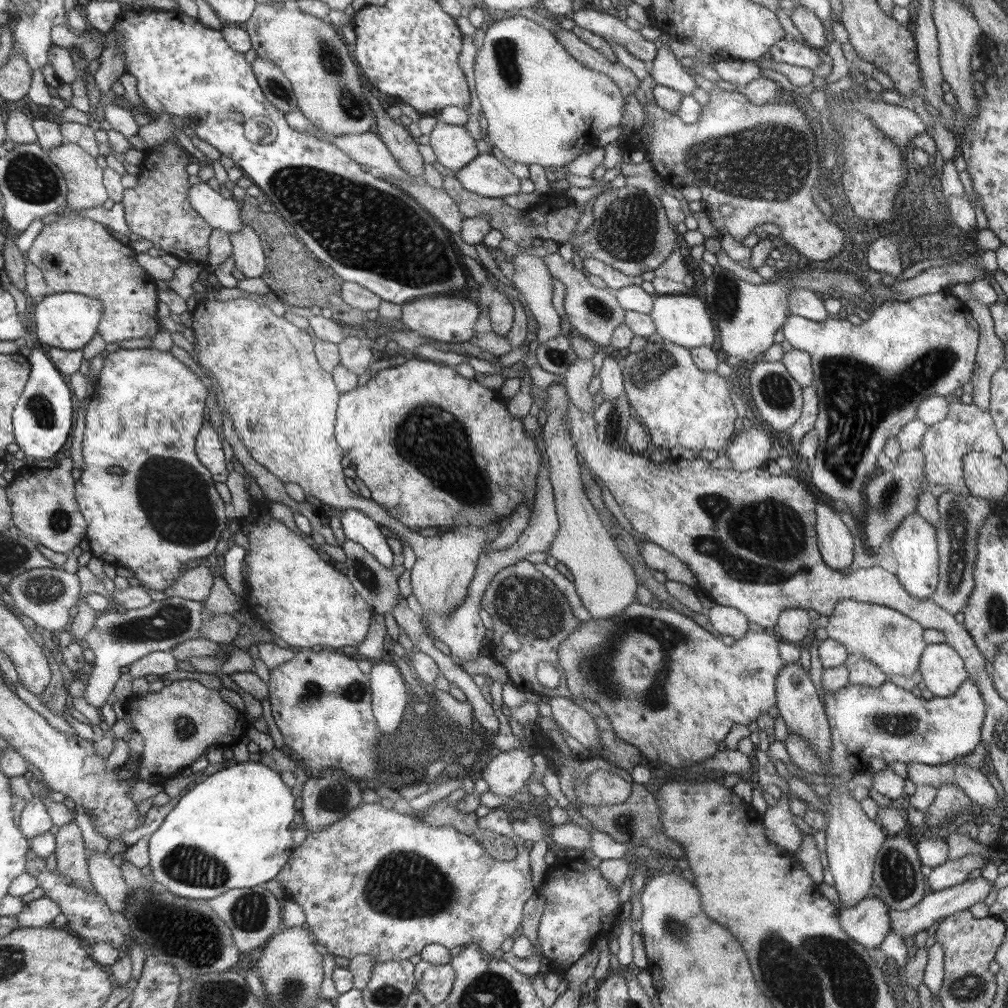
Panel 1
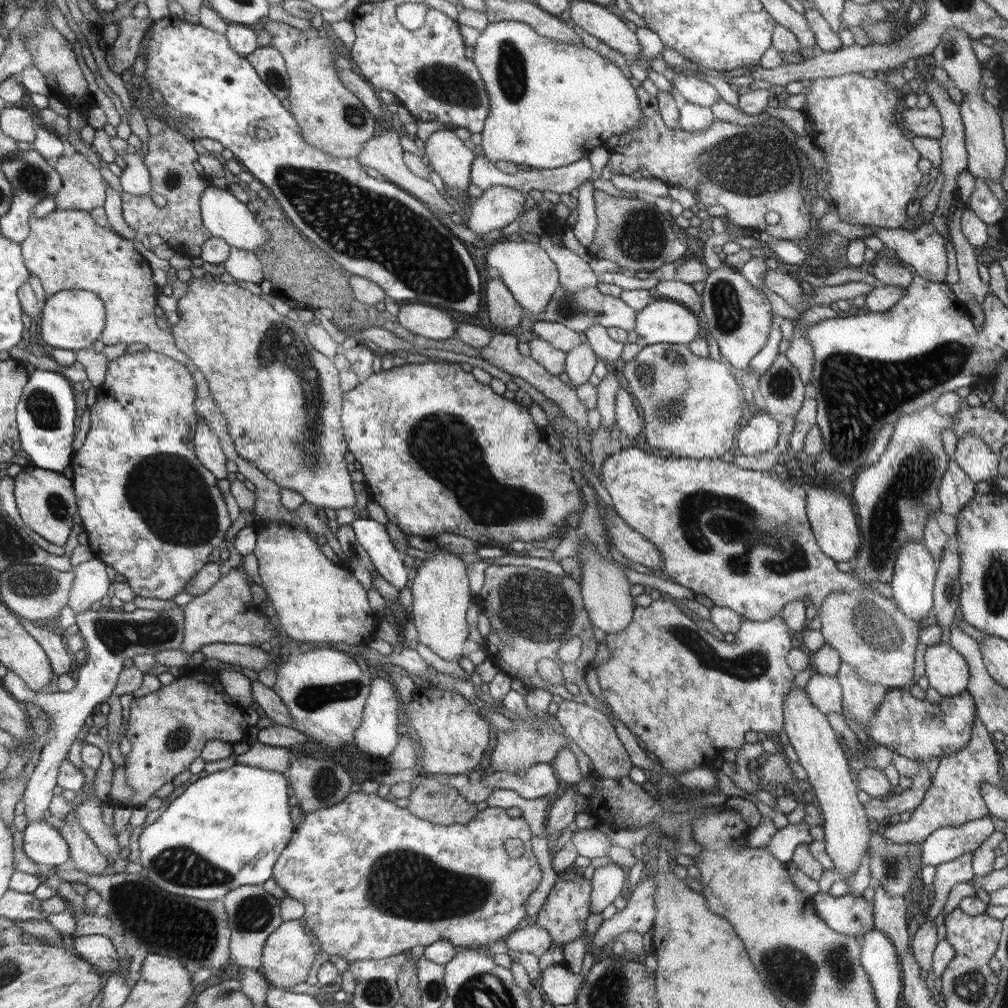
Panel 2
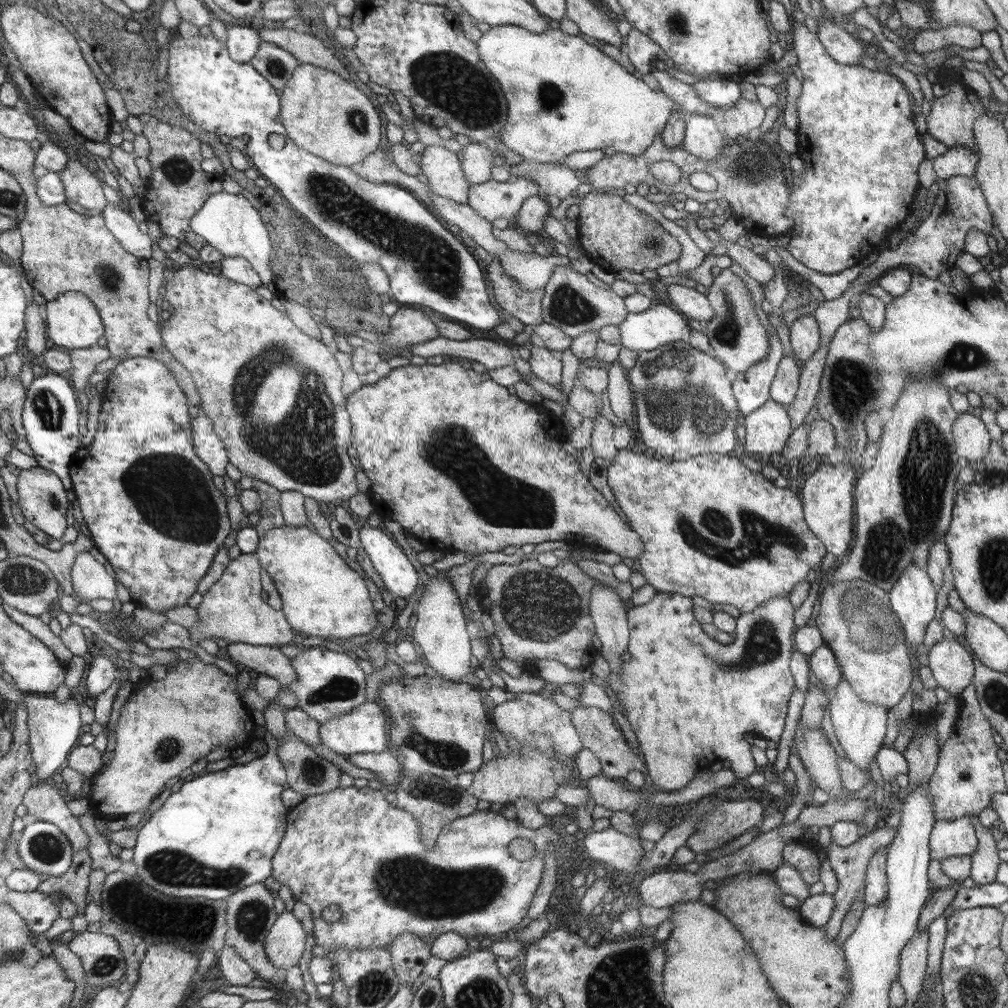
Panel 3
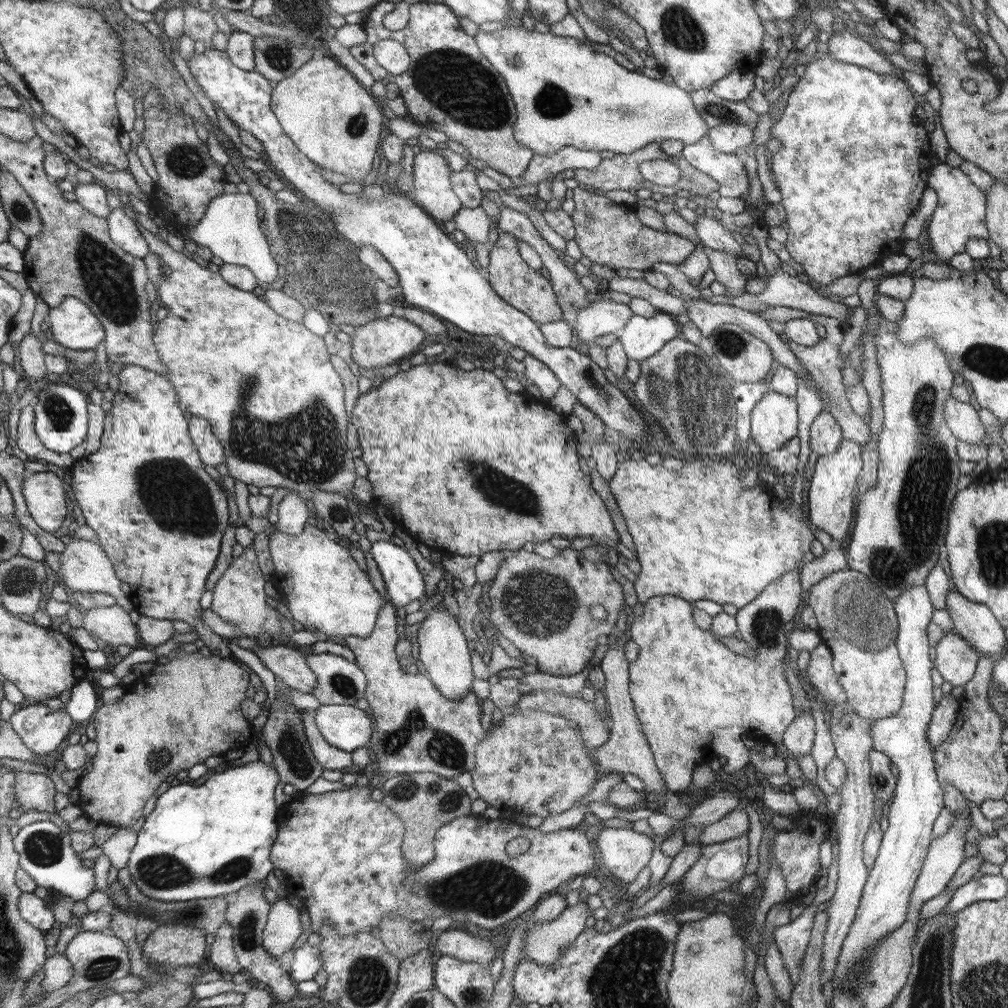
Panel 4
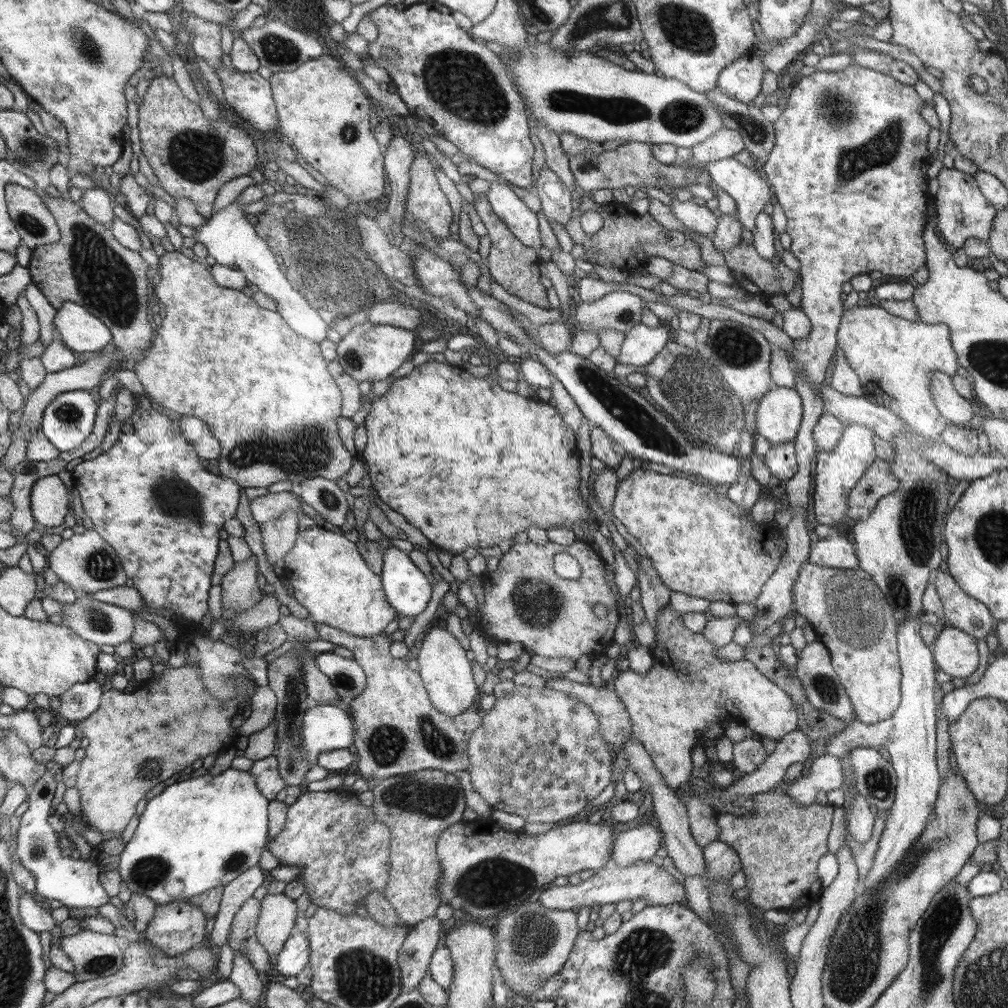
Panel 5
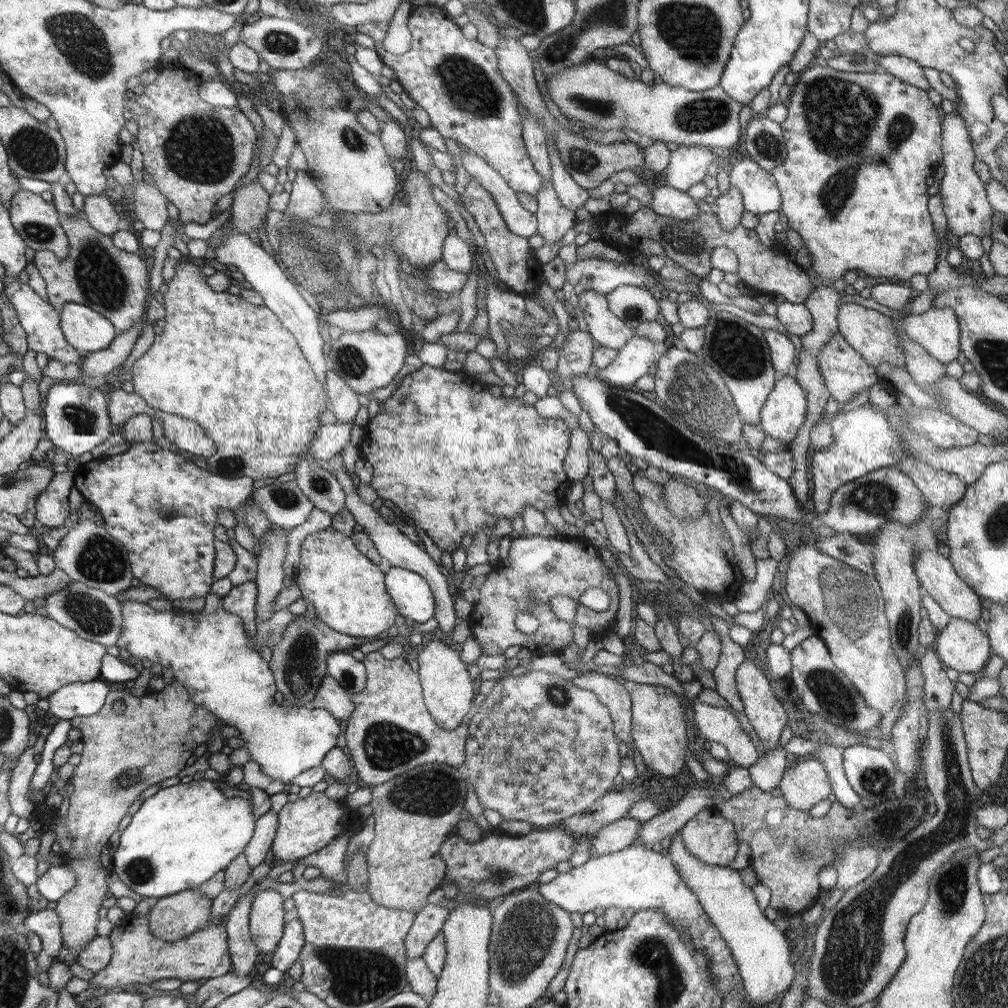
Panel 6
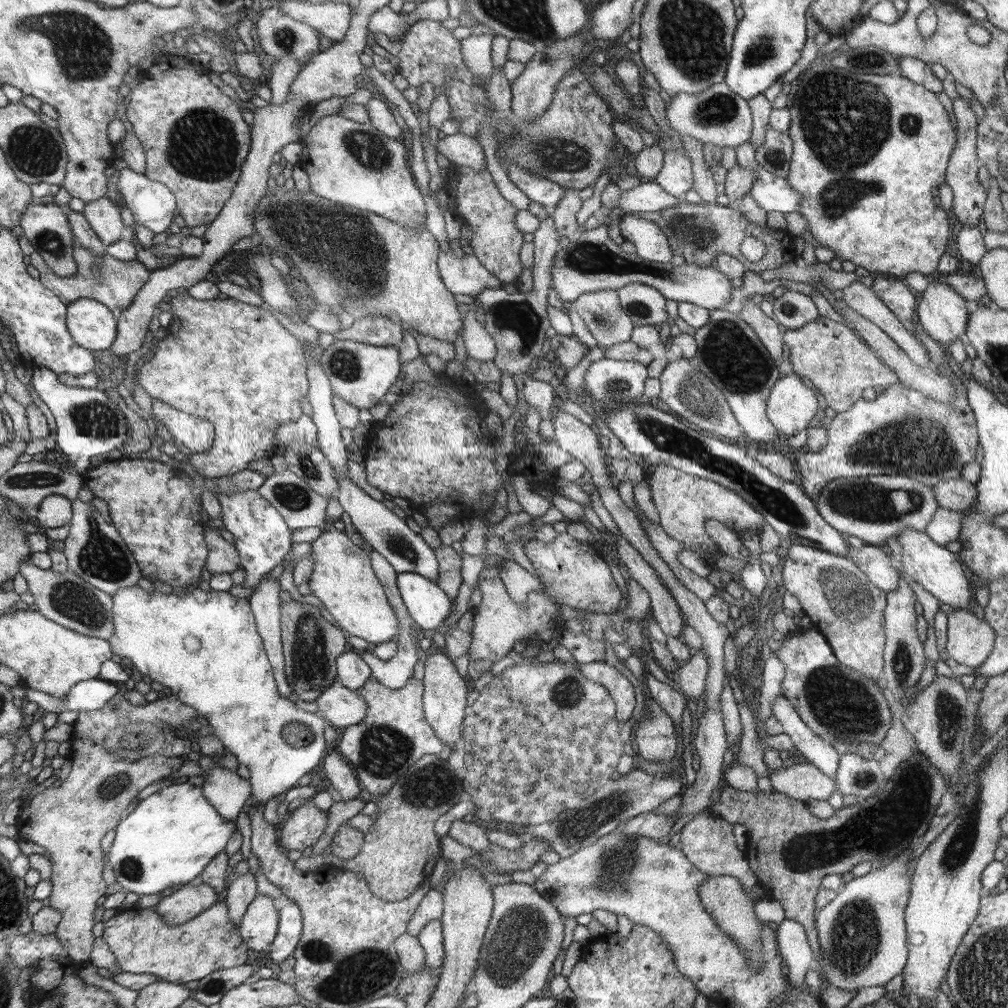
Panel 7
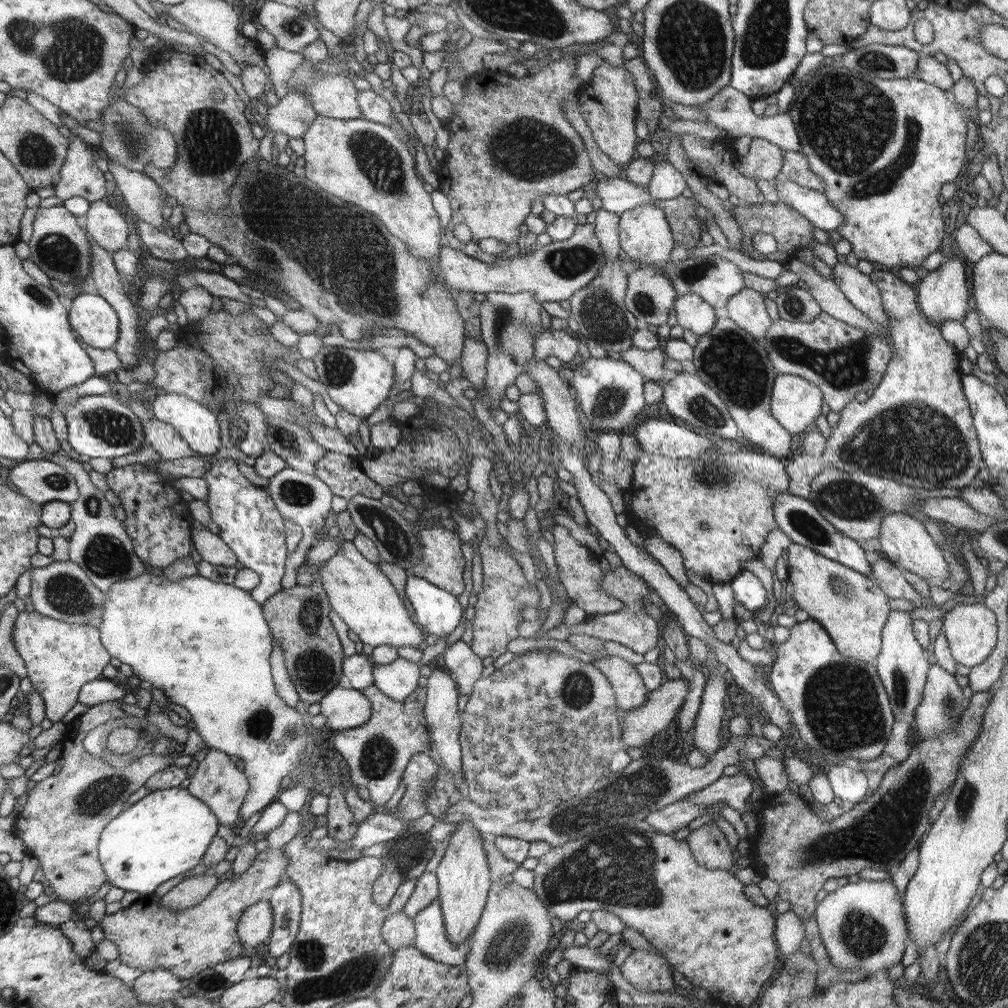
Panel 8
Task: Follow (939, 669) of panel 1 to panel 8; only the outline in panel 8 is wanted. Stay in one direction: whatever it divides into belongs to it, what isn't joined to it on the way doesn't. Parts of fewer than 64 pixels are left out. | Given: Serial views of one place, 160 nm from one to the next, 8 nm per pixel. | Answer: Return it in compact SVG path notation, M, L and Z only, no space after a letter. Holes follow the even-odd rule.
M974 602L953 606L944 614L942 632L949 652L957 664L967 668L980 665L996 646L996 616L987 607Z

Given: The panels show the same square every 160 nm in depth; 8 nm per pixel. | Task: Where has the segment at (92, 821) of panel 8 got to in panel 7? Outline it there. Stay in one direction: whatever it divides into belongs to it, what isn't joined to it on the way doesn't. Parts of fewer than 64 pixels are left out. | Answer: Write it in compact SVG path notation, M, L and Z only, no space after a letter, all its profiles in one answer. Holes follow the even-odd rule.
M121 692L102 710L82 711L70 741L71 772L61 785L53 787L53 782L49 782L46 791L23 805L17 818L18 836L45 848L52 862L54 889L49 898L50 906L62 914L56 935L74 962L82 964L92 957L96 943L93 936L95 912L99 908L99 900L107 894L107 882L103 880L105 852L101 840L109 830L118 828L127 806L138 798L142 790L183 766L183 758L170 757L168 752L164 755L163 750L128 761L115 752L105 750L105 738L123 726L140 728L153 724L160 726L171 737L170 732L174 730L190 732L189 724L199 718L199 714L173 694L144 706L133 706Z

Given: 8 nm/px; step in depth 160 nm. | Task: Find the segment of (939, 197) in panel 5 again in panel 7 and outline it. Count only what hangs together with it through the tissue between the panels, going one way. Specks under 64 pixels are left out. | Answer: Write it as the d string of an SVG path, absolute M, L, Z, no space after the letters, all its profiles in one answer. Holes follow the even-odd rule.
M957 96L952 100L953 119L957 123L957 142L953 146L953 152L949 156L948 166L944 172L945 184L951 189L953 214L961 227L977 227L979 219L983 215L983 206L986 199L986 190L976 177L979 163L976 156L976 126L975 114L973 114L964 98Z

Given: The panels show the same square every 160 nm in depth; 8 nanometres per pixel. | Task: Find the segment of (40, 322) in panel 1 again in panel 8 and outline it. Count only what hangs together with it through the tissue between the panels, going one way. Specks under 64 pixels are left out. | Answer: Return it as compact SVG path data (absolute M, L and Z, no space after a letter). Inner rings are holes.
M77 294L68 302L70 322L78 336L93 348L114 349L120 340L120 316L101 295Z

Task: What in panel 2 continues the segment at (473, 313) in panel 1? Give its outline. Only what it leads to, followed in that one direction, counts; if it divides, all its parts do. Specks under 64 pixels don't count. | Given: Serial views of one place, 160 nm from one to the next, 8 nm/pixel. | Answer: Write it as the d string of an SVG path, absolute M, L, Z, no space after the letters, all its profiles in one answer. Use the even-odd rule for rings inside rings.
M421 303L401 305L394 317L398 323L417 336L431 340L445 340L454 336L458 323L433 305Z

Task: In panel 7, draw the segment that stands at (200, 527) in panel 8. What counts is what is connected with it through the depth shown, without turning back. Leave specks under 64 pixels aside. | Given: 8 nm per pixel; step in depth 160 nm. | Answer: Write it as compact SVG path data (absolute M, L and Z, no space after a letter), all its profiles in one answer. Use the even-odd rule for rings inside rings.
M205 524L205 538L209 545L209 559L206 569L213 575L230 574L240 568L236 547Z

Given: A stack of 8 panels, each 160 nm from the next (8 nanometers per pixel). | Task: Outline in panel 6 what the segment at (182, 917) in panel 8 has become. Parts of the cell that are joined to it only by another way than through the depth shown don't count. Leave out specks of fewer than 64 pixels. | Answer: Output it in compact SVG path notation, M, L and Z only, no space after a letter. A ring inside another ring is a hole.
M129 912L121 924L115 925L109 938L114 948L113 960L105 970L94 973L89 981L91 988L107 988L107 992L111 992L114 988L127 988L131 984L151 986L166 978L176 978L183 982L201 978L208 980L229 974L232 968L228 932L219 919L183 940L165 942L152 933L149 916L138 917Z

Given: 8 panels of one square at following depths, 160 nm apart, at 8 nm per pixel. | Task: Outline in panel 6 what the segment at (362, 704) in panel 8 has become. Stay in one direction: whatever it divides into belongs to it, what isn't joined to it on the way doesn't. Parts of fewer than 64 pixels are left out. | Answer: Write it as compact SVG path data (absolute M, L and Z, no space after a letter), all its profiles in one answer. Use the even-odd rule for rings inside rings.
M328 673L324 674L320 689L317 690L316 696L306 708L327 710L329 714L342 721L347 720L356 709L353 707L351 695Z

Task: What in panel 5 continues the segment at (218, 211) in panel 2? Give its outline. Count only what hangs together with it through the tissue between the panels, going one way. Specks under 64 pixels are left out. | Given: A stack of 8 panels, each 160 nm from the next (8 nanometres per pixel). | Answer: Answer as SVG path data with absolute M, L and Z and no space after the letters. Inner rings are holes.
M247 186L233 202L215 213L205 226L199 227L199 231L196 232L196 242L204 244L217 263L241 271L245 275L247 284L255 284L259 291L269 295L276 304L276 312L281 314L284 321L298 335L319 343L325 338L328 324L321 319L316 308L305 302L306 299L289 286L289 282L285 280L285 275L280 270L280 265L275 262L275 256L269 252L268 244L265 244L258 232L253 230L253 226L245 218L245 212L241 210L241 206L257 202L261 196L263 192L259 187Z

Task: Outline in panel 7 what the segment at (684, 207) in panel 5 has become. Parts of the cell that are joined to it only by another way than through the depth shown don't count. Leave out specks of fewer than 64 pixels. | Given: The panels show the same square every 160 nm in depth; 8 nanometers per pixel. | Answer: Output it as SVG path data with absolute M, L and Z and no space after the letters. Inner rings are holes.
M642 180L635 188L621 193L616 207L623 209L623 215L656 212L675 206L678 199L667 194L654 180Z

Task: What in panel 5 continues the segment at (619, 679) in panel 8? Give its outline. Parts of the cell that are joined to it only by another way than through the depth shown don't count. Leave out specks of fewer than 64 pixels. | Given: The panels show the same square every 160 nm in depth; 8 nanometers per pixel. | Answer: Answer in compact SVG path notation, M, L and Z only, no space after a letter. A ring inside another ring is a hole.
M548 679L544 688L560 691L585 705L596 715L600 735L605 743L620 750L620 746L631 736L629 717L624 704L617 699L608 684L593 687L590 683L571 682L567 679Z

